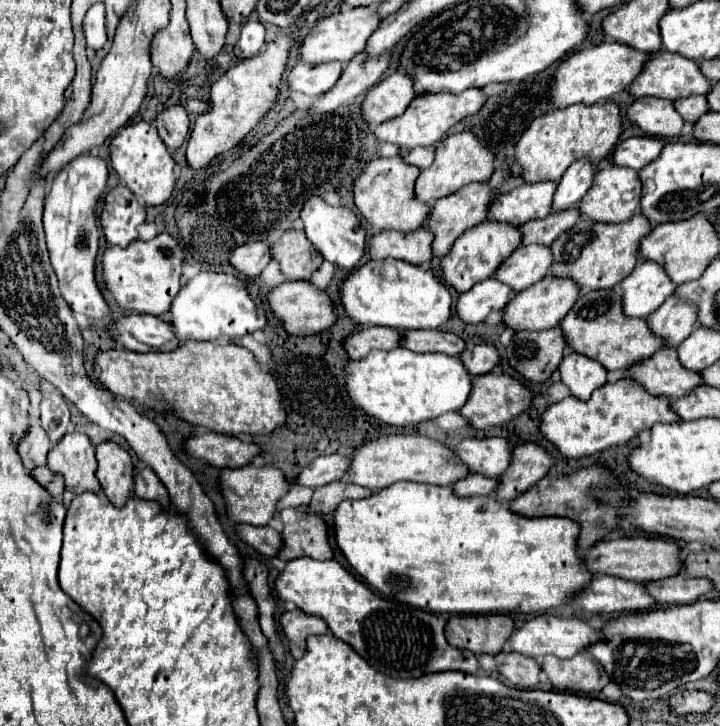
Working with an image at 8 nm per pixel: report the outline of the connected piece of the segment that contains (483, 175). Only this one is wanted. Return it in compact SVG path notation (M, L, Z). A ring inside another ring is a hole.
M459 132L447 136L443 142L439 142L435 150L435 160L429 168L423 168L417 182L415 182L415 200L423 204L433 204L437 198L449 196L461 186L469 182L485 182L493 174L493 152L489 152L485 146L477 142L477 138L471 132Z

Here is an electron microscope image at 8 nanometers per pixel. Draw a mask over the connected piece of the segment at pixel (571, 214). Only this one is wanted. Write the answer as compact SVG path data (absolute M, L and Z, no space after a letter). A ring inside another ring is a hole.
M569 208L569 210L563 210L561 214L551 212L541 220L525 222L519 226L521 244L549 246L549 242L553 242L553 238L557 238L561 232L569 230L569 226L573 226L579 216L581 214L577 214L577 208Z

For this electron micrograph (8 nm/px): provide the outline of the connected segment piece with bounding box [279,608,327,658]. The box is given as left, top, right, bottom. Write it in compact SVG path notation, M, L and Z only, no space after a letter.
M299 608L291 612L283 612L279 618L279 626L289 640L289 654L293 658L301 658L305 652L305 640L309 634L325 634L327 624L321 618L307 616Z

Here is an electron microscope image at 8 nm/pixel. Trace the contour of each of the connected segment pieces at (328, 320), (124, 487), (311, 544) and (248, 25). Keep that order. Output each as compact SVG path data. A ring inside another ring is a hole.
M283 282L267 294L267 302L273 316L283 324L283 330L293 336L309 336L333 326L335 322L329 296L323 290L317 290L315 286L311 286L309 282Z
M113 442L97 446L97 478L105 496L115 508L121 508L133 496L133 462L127 450Z
M297 508L281 510L283 520L283 548L277 552L279 560L293 560L309 556L315 560L329 560L333 552L327 542L327 528L321 516Z
M251 18L251 20L247 20L243 24L241 36L239 36L233 52L241 60L243 58L251 58L251 56L255 56L261 50L263 44L265 44L265 26L259 20Z

